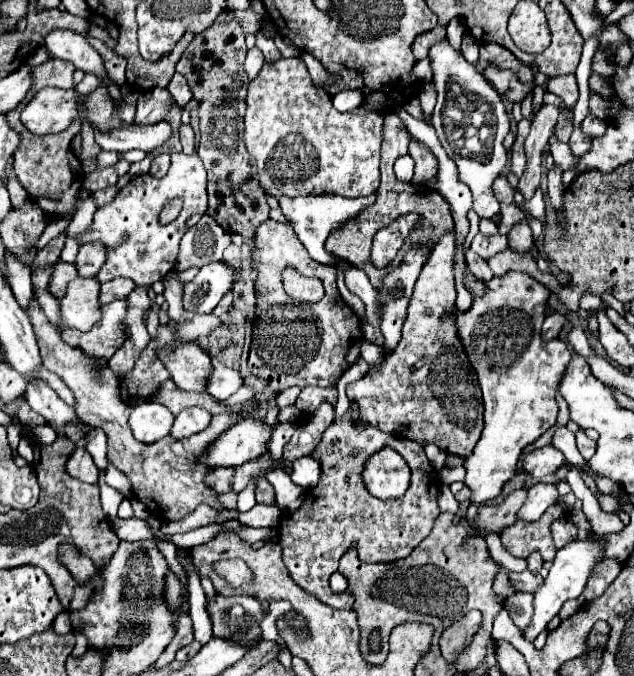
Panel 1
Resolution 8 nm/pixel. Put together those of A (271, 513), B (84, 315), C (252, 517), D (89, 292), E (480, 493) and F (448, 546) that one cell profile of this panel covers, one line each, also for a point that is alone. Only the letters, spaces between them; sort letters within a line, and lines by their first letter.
A C
B D
E
F

